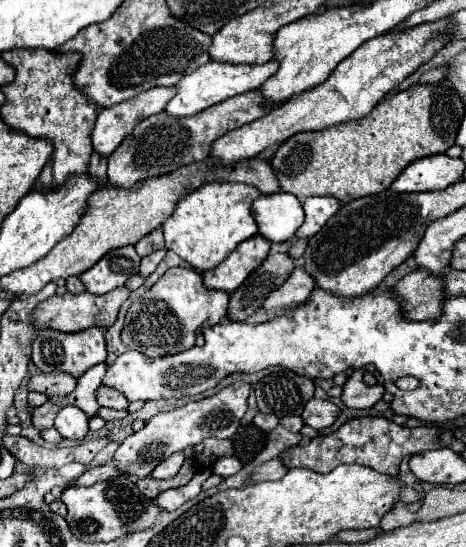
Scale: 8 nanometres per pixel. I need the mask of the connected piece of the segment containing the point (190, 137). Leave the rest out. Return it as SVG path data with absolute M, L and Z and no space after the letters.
M251 90L251 92L233 96L217 106L211 106L211 108L207 108L195 116L187 116L187 118L175 118L175 116L169 116L167 112L153 114L153 116L145 118L139 126L135 126L133 134L129 138L125 138L121 142L121 146L109 156L107 178L117 188L131 188L139 180L145 180L151 176L161 176L161 174L173 172L181 166L187 166L191 162L205 160L217 138L265 116L267 112L271 112L275 106L281 106L281 104L283 102L267 106L267 102L259 94L259 90Z

